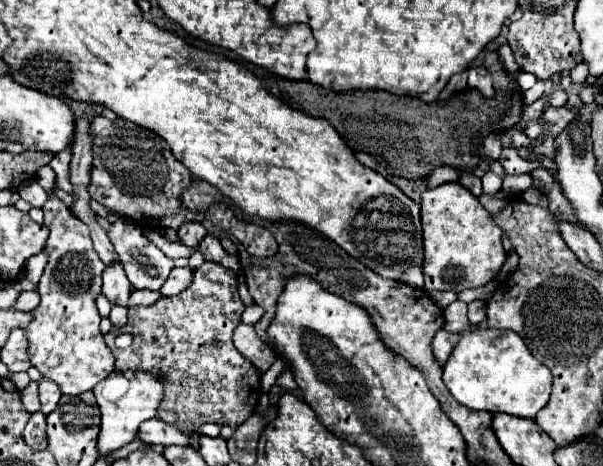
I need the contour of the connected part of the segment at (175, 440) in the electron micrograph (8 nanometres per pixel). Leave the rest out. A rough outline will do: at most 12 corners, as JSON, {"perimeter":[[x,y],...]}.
{"perimeter":[[159,418],[143,422],[139,438],[147,444],[189,446],[197,432],[181,432]]}

